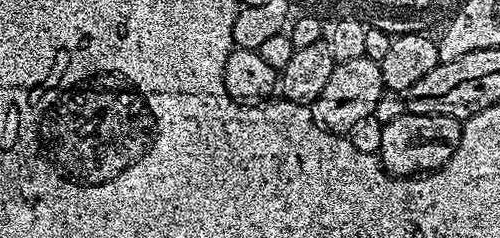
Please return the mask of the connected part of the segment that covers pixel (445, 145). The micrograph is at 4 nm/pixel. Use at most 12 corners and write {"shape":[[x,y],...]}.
{"shape":[[403,112],[377,156],[394,177],[433,173],[460,147],[462,121]]}

